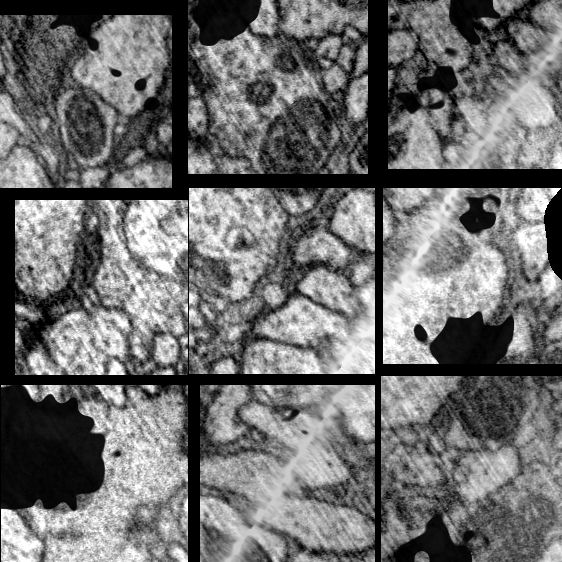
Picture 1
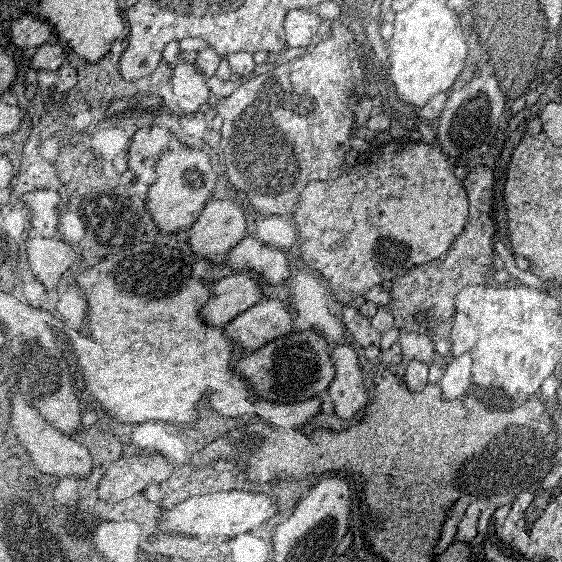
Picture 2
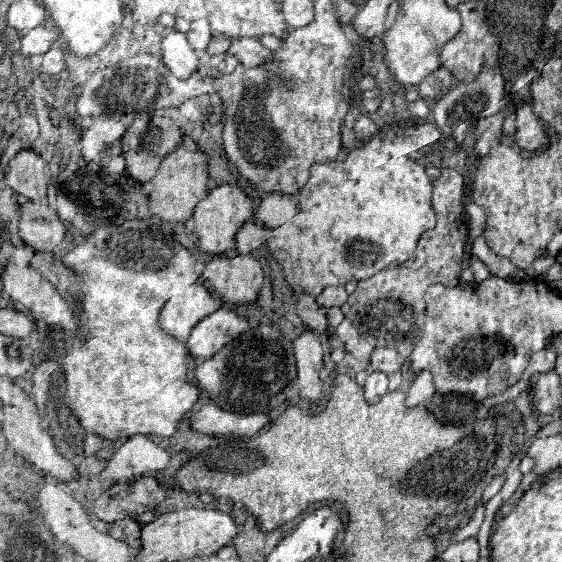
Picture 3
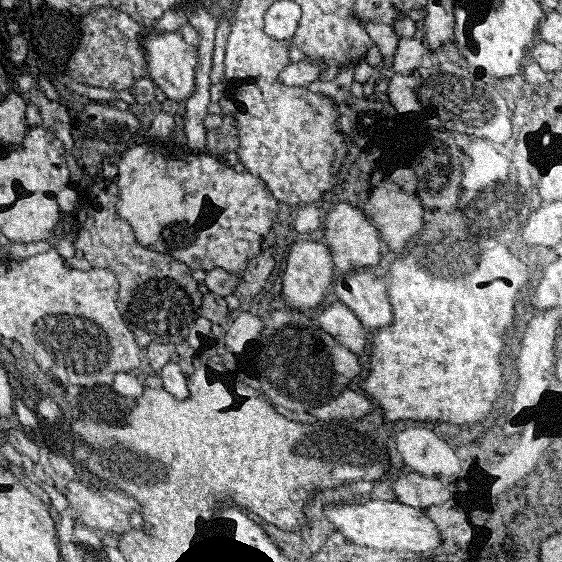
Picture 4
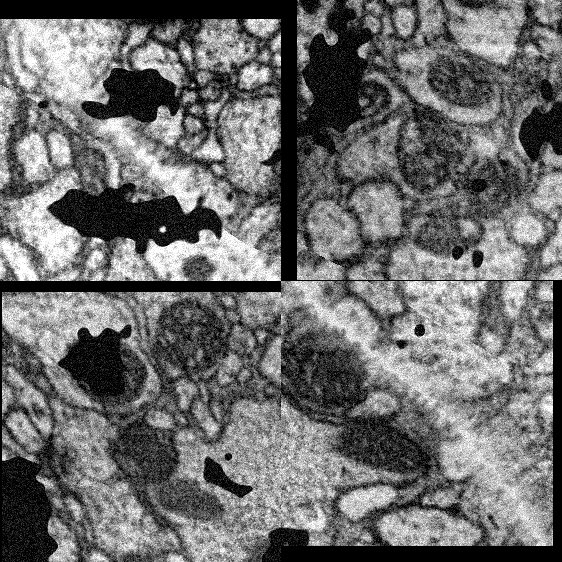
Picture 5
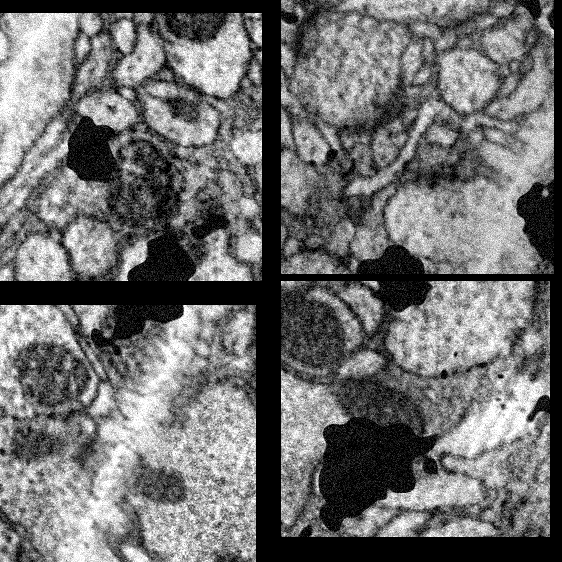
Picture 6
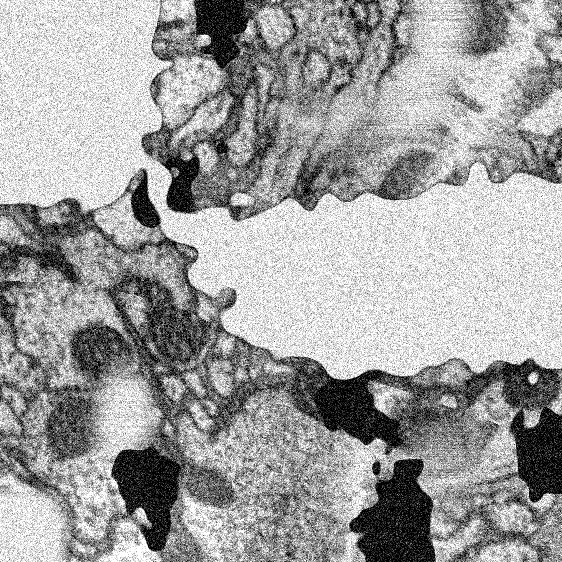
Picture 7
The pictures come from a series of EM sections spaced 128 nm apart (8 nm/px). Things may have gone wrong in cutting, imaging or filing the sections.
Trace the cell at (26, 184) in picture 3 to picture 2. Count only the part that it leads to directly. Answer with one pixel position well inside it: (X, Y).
(45, 205)

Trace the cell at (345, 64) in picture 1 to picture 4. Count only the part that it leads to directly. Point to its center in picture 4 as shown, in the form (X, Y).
(384, 36)

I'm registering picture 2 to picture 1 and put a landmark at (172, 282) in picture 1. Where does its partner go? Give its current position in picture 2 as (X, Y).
(414, 269)

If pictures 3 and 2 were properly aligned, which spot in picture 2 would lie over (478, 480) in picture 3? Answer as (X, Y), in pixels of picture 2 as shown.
(512, 476)

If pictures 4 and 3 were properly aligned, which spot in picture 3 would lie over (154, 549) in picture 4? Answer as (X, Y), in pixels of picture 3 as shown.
(390, 561)

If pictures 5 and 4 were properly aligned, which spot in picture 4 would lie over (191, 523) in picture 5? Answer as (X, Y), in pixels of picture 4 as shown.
(164, 493)

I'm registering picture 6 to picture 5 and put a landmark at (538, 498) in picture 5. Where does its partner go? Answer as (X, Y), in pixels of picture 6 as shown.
(531, 475)

